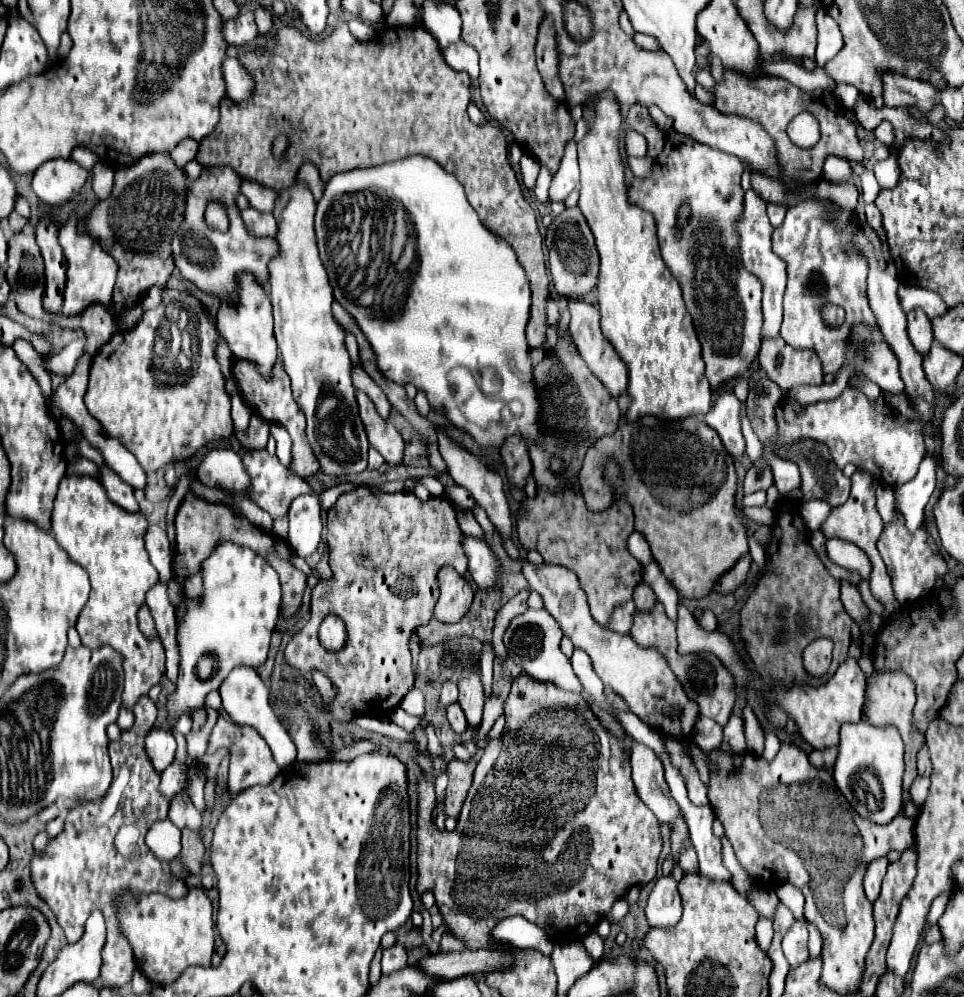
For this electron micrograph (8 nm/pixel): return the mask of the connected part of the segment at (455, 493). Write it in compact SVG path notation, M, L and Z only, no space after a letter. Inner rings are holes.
M456 483L450 485L450 487L446 487L444 495L446 495L450 501L454 501L458 507L462 507L462 509L472 509L472 507L476 507L476 501L474 501L474 497L470 495L470 491L464 489L464 487L460 487L460 485L456 485Z

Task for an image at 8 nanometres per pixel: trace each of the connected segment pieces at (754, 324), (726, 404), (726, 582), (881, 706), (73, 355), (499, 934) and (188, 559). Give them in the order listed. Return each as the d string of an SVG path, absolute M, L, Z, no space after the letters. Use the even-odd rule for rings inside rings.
M686 141L684 145L666 147L654 161L652 177L634 179L630 185L630 201L656 217L662 259L682 283L684 301L702 343L706 379L712 391L718 391L724 381L742 377L762 345L762 287L744 271L738 251L734 251L734 219L742 211L744 189L740 187L740 175L744 169L738 161L716 161L716 151L708 151L706 145ZM682 201L692 207L692 221L678 235L676 209Z
M722 393L716 405L706 413L706 423L716 429L724 447L734 459L744 455L744 435L742 435L742 421L740 421L742 403L736 399L734 393Z
M744 555L742 559L738 559L738 563L732 569L728 569L724 575L720 575L722 579L716 579L712 591L722 593L722 595L734 593L740 585L744 585L744 581L748 577L748 571L750 571L750 563L752 563L750 555Z
M878 671L868 677L868 687L866 687L866 705L864 705L864 719L872 725L896 725L900 729L900 735L906 745L904 761L906 761L906 771L904 771L904 789L910 789L912 781L918 775L916 769L916 755L918 751L926 745L926 735L914 727L914 705L916 705L916 693L914 693L914 683L912 679L902 673L902 671Z
M86 337L72 341L72 343L66 345L60 353L52 355L52 359L50 359L50 371L52 371L52 373L60 373L60 375L64 375L64 377L72 375L74 365L76 365L76 359L78 359L78 355L80 355L78 351L84 351L84 345L86 345Z
M512 915L502 919L494 927L494 937L512 943L518 949L536 949L544 955L552 953L552 941L544 933L544 929L522 915Z
M186 493L178 513L176 513L176 549L174 549L174 567L180 571L180 577L176 577L180 591L184 595L184 581L194 575L200 573L202 563L206 557L210 557L210 553L220 545L220 541L230 541L242 547L250 547L252 551L256 551L258 555L262 555L272 569L280 575L280 583L282 583L282 605L280 605L280 617L288 619L292 617L300 605L302 605L302 595L306 589L306 575L304 571L300 571L298 567L294 567L292 563L292 549L288 547L288 543L272 533L266 533L262 529L258 529L256 525L252 525L246 517L238 517L234 515L234 511L226 505L218 505L218 503L208 503L206 499L196 497L194 493Z

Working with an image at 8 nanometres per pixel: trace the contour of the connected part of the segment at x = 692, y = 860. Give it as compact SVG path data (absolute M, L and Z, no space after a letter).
M686 847L680 857L678 857L678 867L684 871L684 873L692 873L692 871L698 871L698 859L696 859L696 851L692 847Z

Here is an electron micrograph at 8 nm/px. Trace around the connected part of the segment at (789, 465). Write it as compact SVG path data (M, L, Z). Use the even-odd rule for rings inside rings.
M768 457L774 473L774 483L782 497L788 497L792 491L800 489L800 471L798 465L792 461L784 461L780 457Z

